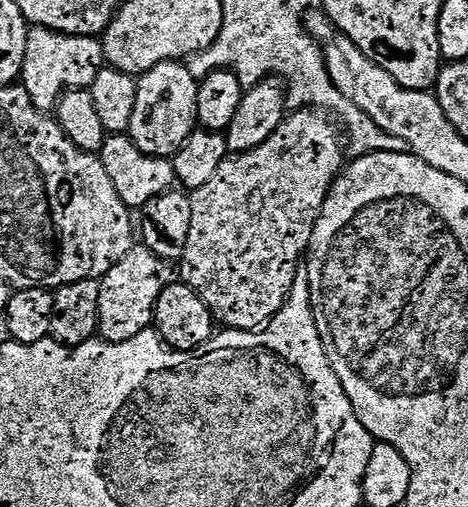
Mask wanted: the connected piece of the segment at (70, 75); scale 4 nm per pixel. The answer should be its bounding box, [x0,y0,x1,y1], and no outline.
[19,28,101,113]

